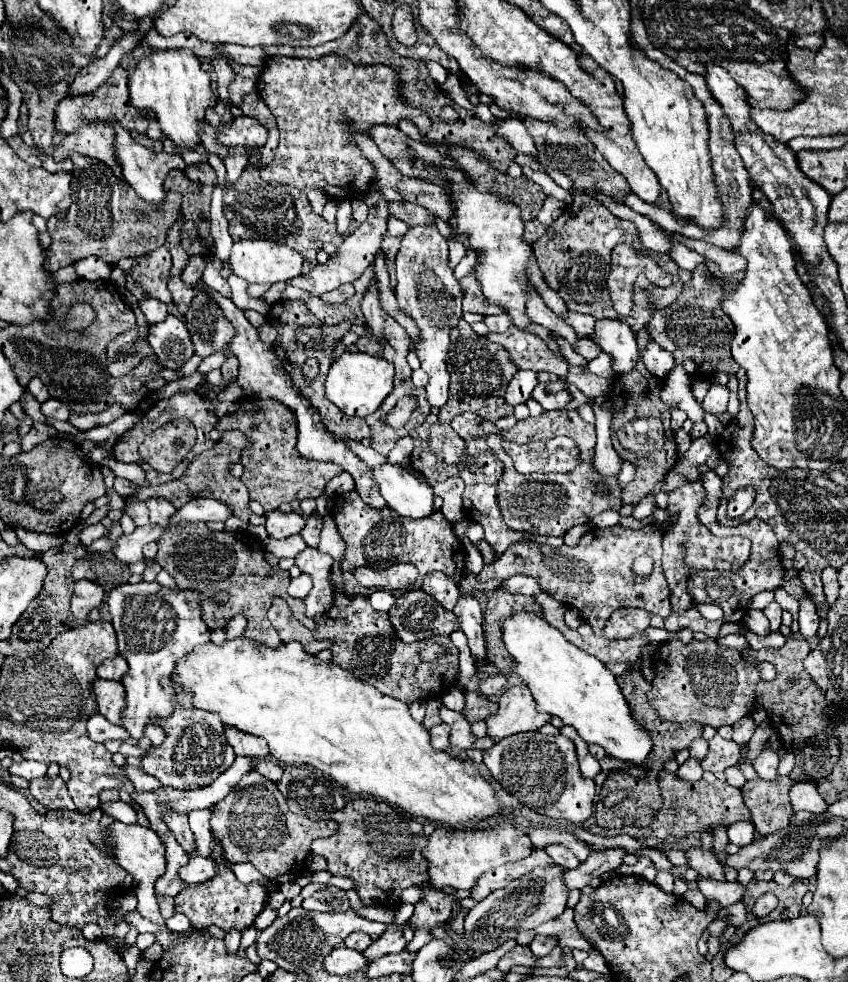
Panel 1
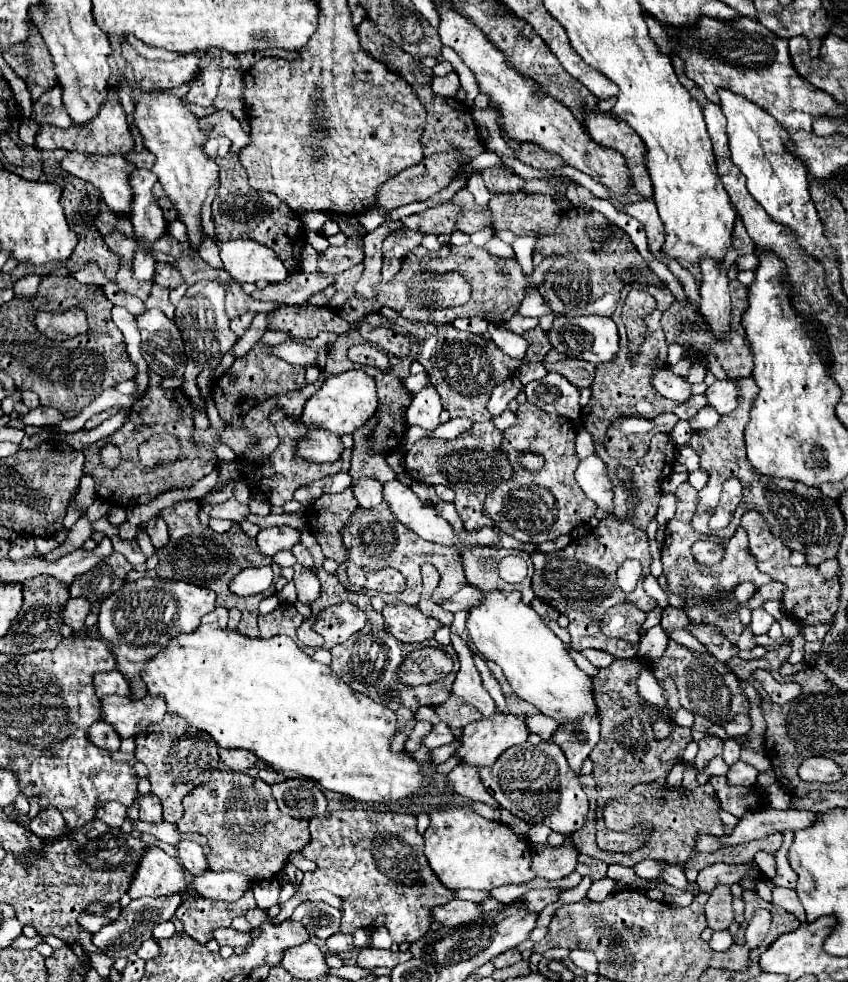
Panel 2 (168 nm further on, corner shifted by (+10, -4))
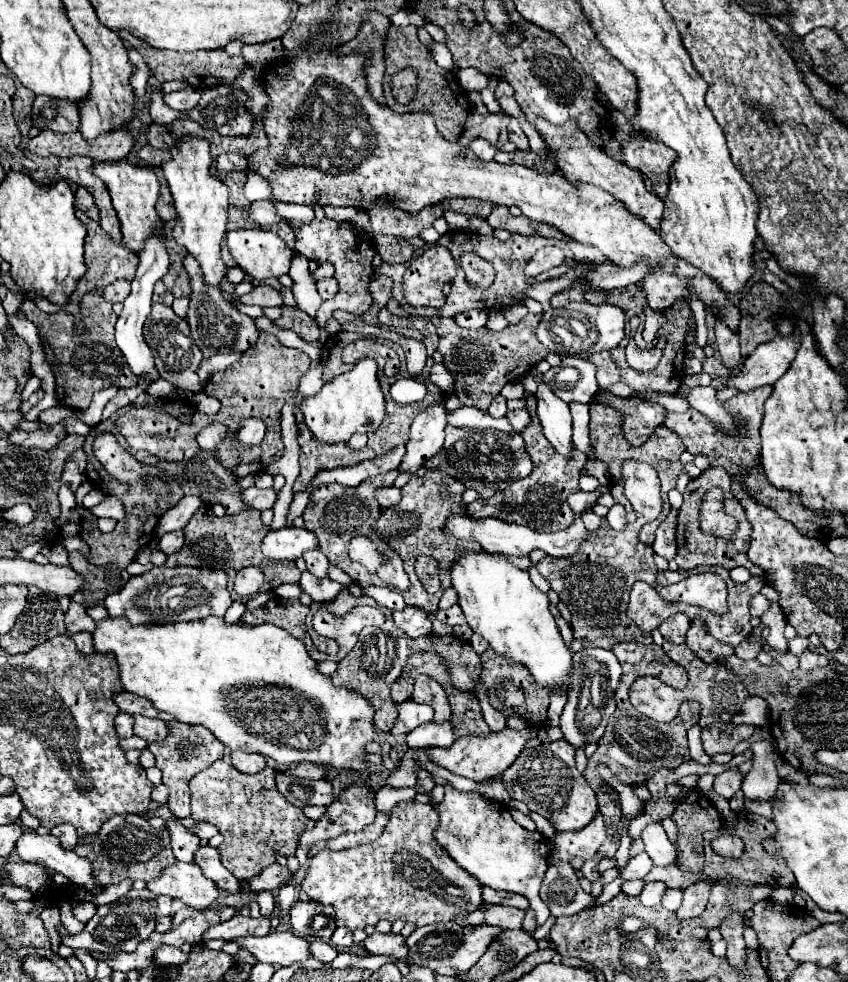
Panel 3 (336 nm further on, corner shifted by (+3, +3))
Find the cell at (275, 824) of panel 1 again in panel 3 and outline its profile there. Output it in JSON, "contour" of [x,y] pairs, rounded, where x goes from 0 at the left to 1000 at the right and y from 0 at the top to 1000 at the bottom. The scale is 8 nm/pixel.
{"contour":[[[255,775],[250,781],[236,785],[226,795],[226,834],[231,836],[245,836],[257,842],[257,846],[264,850],[264,858],[257,863],[262,881],[281,895],[295,895],[297,891],[307,891],[316,881],[323,879],[323,867],[330,867],[333,871],[344,871],[351,860],[351,852],[356,846],[368,844],[370,836],[363,834],[356,824],[347,822],[335,814],[335,810],[325,803],[323,795],[323,783],[314,781],[304,789],[288,789],[274,781],[269,775]]]}

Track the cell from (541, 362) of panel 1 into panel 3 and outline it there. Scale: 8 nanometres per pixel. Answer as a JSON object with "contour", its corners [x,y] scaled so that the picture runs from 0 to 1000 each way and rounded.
{"contour":[[[710,357],[710,359],[703,359],[700,364],[696,364],[696,368],[705,374],[705,392],[712,396],[722,390],[729,390],[731,388],[731,376],[729,372],[722,368],[719,364],[719,357]]]}

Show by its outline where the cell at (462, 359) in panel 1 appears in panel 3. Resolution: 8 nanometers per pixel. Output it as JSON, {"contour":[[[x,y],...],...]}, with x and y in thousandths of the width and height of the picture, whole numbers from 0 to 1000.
{"contour":[[[623,319],[613,329],[599,331],[592,337],[578,337],[578,335],[545,335],[535,329],[535,325],[528,323],[507,323],[507,327],[517,335],[517,357],[524,362],[524,372],[533,382],[538,382],[538,388],[545,392],[566,390],[566,396],[535,396],[538,402],[547,412],[561,414],[573,419],[580,410],[580,406],[590,400],[590,394],[608,388],[616,380],[623,380],[634,368],[639,368],[646,362],[646,355],[632,345],[630,335],[637,327],[637,321]]]}

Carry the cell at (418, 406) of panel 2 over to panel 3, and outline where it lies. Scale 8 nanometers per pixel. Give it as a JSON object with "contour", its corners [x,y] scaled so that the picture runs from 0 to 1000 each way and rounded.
{"contour":[[[521,410],[505,414],[500,421],[491,423],[483,435],[483,449],[479,451],[481,461],[476,463],[469,480],[491,482],[505,467],[509,467],[524,453],[526,416]]]}

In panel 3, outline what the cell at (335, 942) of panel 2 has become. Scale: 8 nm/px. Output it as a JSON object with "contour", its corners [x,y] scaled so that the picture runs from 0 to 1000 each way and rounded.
{"contour":[[[399,944],[389,956],[389,962],[396,966],[410,966],[415,964],[415,948],[410,948],[408,944]]]}

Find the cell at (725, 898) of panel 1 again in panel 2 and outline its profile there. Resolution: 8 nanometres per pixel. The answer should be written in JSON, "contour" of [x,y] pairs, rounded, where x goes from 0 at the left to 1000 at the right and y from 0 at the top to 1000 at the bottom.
{"contour":[[[787,882],[787,886],[779,890],[779,894],[782,894],[784,898],[789,898],[791,902],[805,906],[805,908],[810,906],[810,908],[815,908],[815,910],[822,910],[822,898],[813,898],[813,896],[808,894],[808,888],[805,888],[803,884],[798,884],[798,882]]]}

